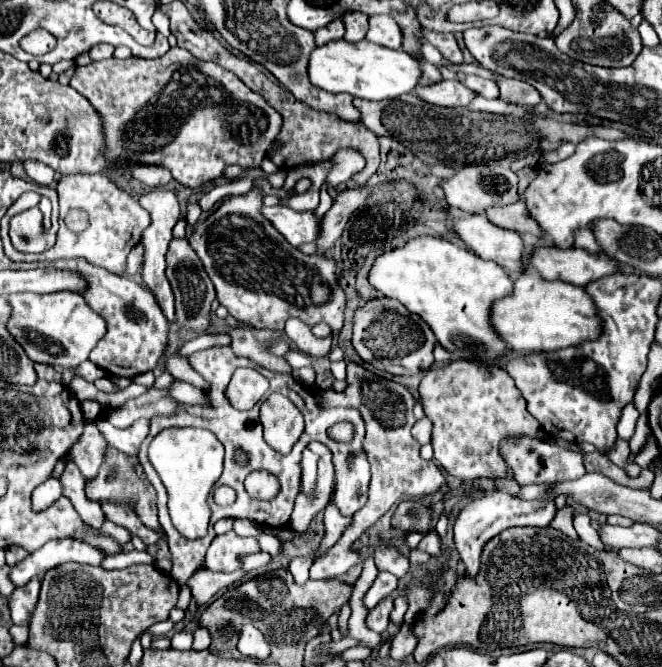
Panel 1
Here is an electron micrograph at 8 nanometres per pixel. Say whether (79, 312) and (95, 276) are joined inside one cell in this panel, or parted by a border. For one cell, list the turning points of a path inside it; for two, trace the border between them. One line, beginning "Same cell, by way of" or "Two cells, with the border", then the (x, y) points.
Two cells, with the border (80, 293), (86, 304), (95, 313), (98, 313), (106, 323), (105, 336), (94, 346), (89, 355), (89, 360)

